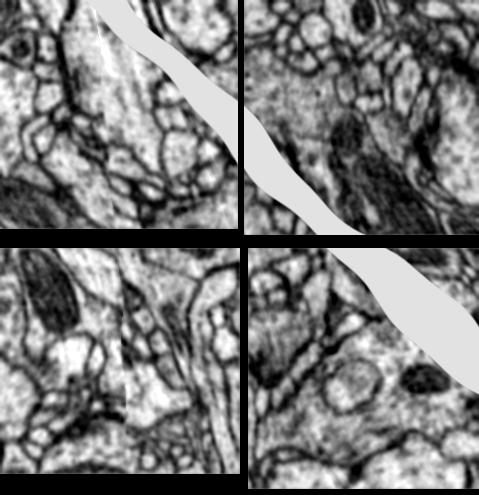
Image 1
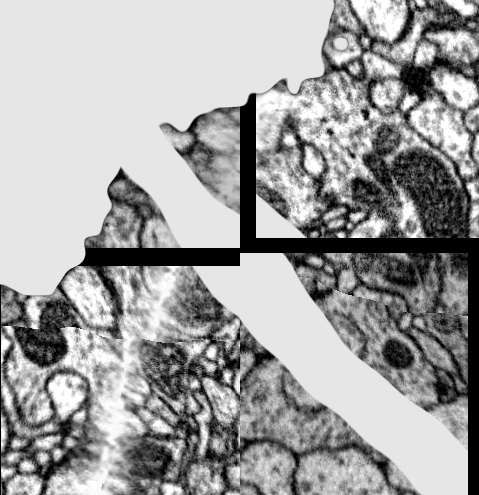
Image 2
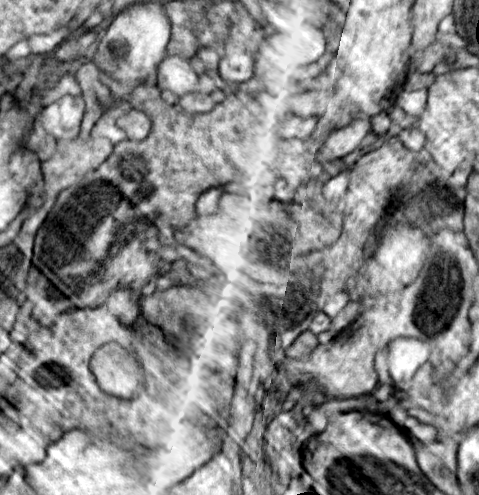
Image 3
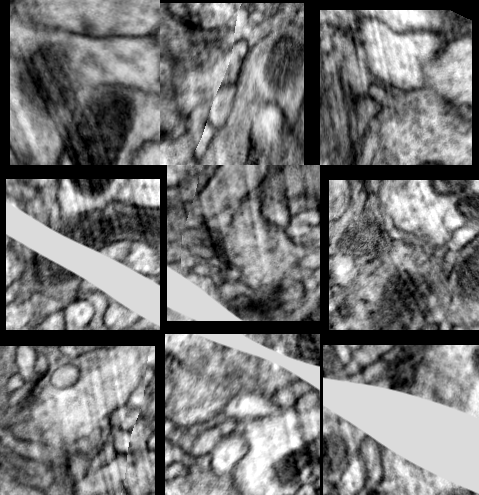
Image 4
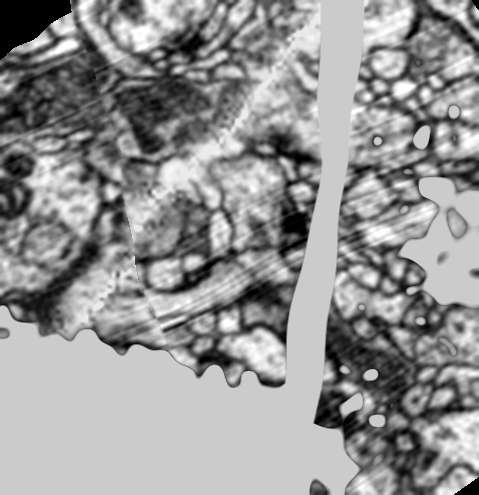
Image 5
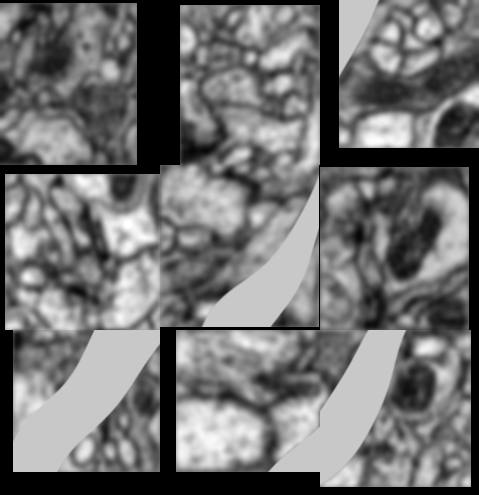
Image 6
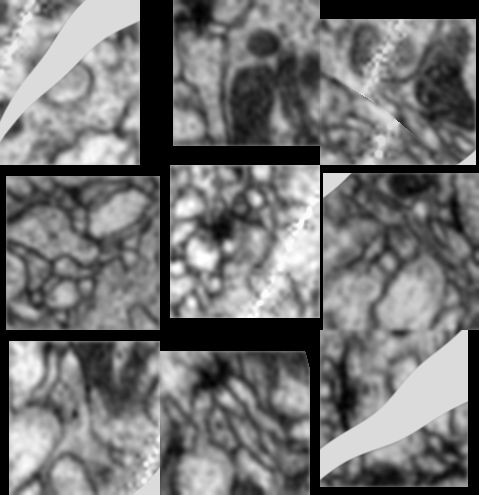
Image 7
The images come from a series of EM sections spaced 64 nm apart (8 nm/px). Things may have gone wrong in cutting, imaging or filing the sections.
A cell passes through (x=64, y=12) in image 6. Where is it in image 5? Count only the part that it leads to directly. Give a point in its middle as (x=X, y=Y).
(x=201, y=77)

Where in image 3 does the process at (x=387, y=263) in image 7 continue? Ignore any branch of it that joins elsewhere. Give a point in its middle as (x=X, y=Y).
(x=215, y=439)

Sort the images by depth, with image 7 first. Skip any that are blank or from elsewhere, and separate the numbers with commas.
7, 2, 3, 1, 5, 4, 6

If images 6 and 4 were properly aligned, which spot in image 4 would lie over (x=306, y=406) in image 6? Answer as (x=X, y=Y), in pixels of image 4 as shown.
(x=397, y=74)

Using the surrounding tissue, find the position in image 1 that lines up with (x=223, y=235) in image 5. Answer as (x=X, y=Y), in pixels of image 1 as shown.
(x=214, y=278)

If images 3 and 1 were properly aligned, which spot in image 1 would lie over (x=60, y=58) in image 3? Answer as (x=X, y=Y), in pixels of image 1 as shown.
(x=411, y=22)

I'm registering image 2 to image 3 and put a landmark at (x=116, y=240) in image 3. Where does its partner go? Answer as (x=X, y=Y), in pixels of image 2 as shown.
(x=390, y=212)

